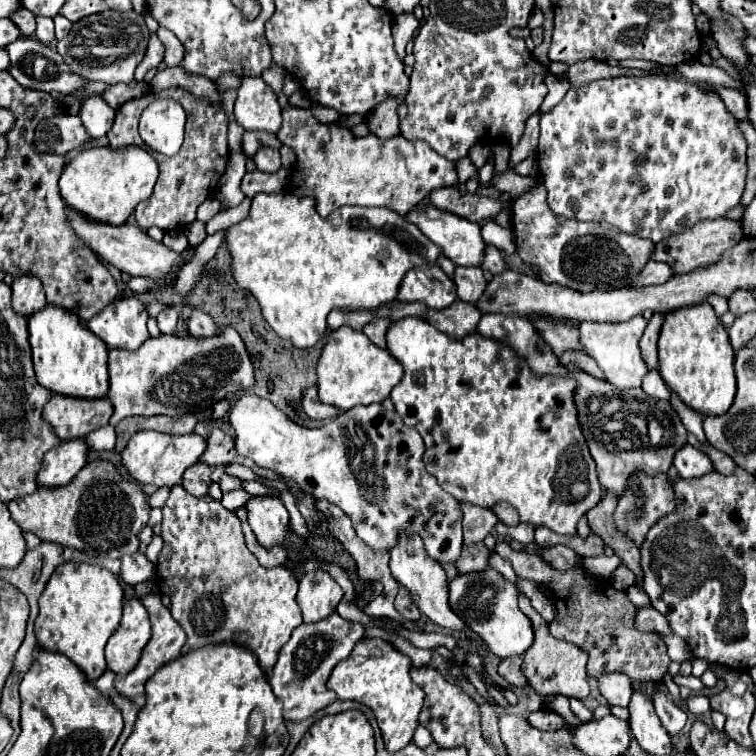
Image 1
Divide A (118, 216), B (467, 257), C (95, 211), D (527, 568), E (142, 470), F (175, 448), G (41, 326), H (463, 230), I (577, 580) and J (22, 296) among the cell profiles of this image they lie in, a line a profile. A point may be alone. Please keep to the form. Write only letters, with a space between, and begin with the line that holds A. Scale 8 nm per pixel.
A C
B H
D I
E F
G
J

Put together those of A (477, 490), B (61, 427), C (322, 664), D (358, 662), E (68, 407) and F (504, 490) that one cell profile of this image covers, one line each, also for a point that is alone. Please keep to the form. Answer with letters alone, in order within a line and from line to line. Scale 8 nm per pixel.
A F
B E
C
D

